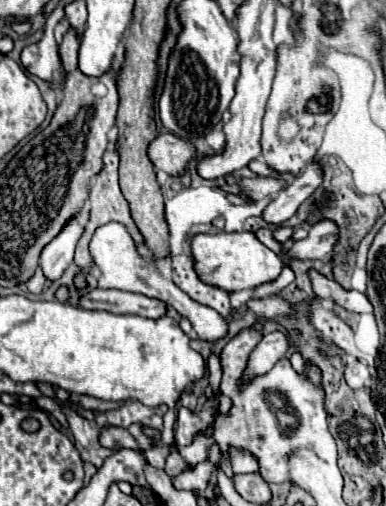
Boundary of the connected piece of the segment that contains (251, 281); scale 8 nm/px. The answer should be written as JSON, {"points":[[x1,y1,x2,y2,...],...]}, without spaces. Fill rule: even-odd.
{"points":[[216,232,216,234,196,234,190,240,190,254,194,258,194,270,204,284,216,286,226,292,250,290,258,284,278,278,282,272,282,262,278,254,268,250,252,232]]}

